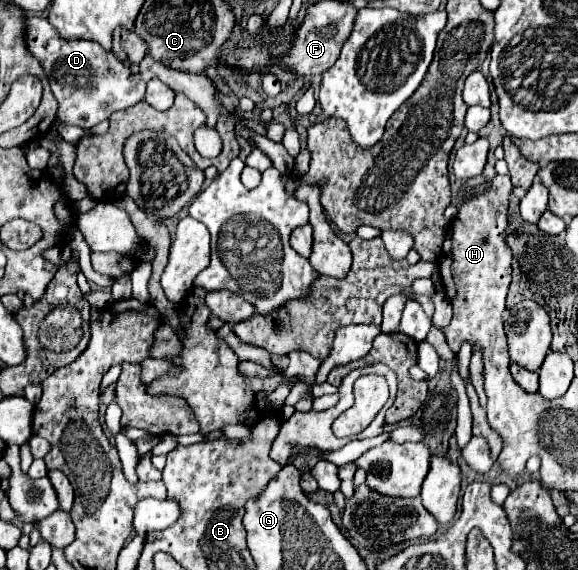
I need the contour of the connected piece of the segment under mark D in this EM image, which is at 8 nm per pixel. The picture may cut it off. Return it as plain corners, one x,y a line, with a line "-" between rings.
25,16
23,26
25,26
27,52
31,52
41,62
41,68
43,68
45,76
49,78
51,92
59,102
57,118
63,124
81,126
81,128
89,130
95,124
109,118
113,112
125,110
125,108
129,108
129,106
133,106
133,104
137,104
137,102
141,102
145,98
145,82
139,78
139,74
133,74
129,68
125,68
123,62
119,62
113,56
113,52
105,52
99,44
95,44
91,40
65,40
65,38
61,38
57,34
57,30
45,18

